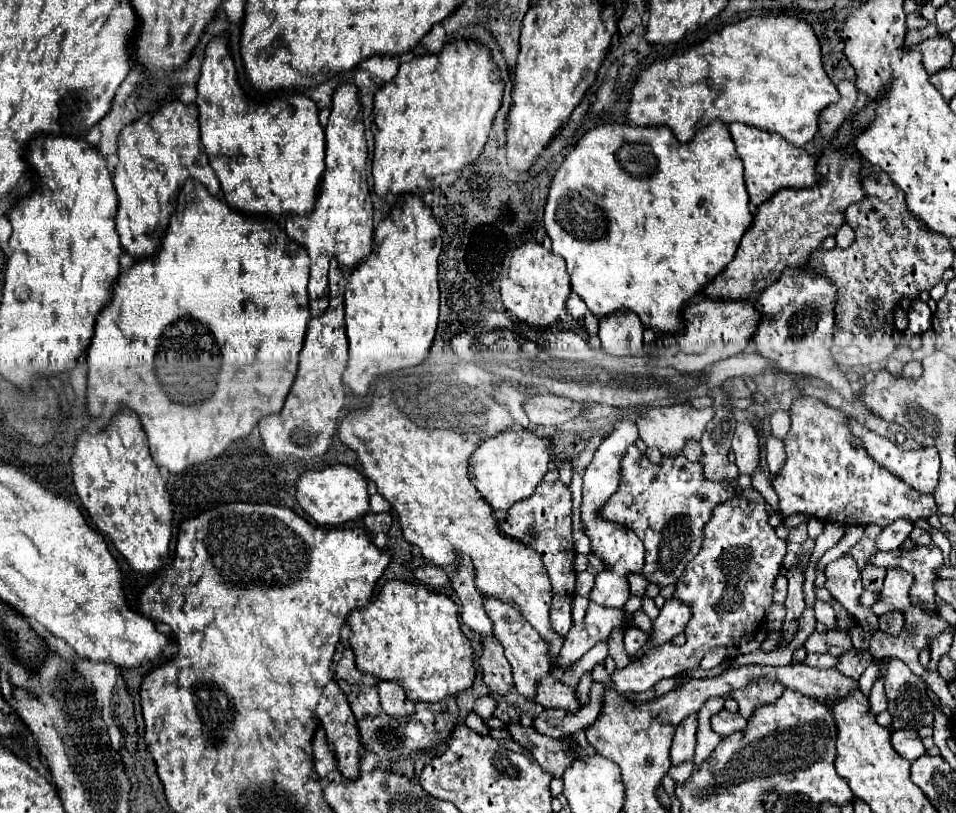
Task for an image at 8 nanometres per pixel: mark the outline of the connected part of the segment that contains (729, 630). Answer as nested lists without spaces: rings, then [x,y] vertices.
[[[742,489],[740,493],[734,493],[732,499],[716,505],[712,509],[710,521],[704,525],[704,541],[700,553],[686,565],[682,577],[676,583],[676,591],[672,593],[674,599],[686,603],[692,611],[690,621],[686,623],[686,637],[688,641],[682,647],[674,647],[672,643],[664,643],[660,647],[654,647],[648,651],[642,659],[632,661],[628,667],[614,671],[612,681],[620,693],[646,693],[652,689],[660,679],[674,677],[680,671],[688,669],[698,669],[702,657],[712,651],[714,647],[724,647],[740,639],[742,635],[756,631],[766,615],[766,609],[772,605],[772,587],[774,579],[780,573],[782,559],[786,553],[786,543],[778,539],[776,531],[768,523],[768,511],[766,511],[766,501],[764,497],[754,489]]]

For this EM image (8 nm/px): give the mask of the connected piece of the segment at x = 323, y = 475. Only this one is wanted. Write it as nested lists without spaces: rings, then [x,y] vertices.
[[[332,465],[320,471],[308,471],[296,481],[296,499],[300,507],[318,525],[342,525],[352,519],[360,519],[368,513],[368,483],[366,479],[348,465]]]

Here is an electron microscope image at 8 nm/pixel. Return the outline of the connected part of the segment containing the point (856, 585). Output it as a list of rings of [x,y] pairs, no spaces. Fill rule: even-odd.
[[[840,557],[826,565],[826,589],[832,593],[832,597],[870,633],[878,631],[878,617],[872,609],[862,607],[860,595],[862,595],[862,581],[860,571],[856,567],[856,561],[852,557]]]

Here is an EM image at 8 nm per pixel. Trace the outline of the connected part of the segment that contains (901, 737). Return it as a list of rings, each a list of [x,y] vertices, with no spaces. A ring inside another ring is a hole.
[[[894,729],[892,737],[890,737],[890,743],[896,749],[896,753],[902,755],[904,759],[908,759],[908,761],[918,759],[926,751],[914,729]]]

